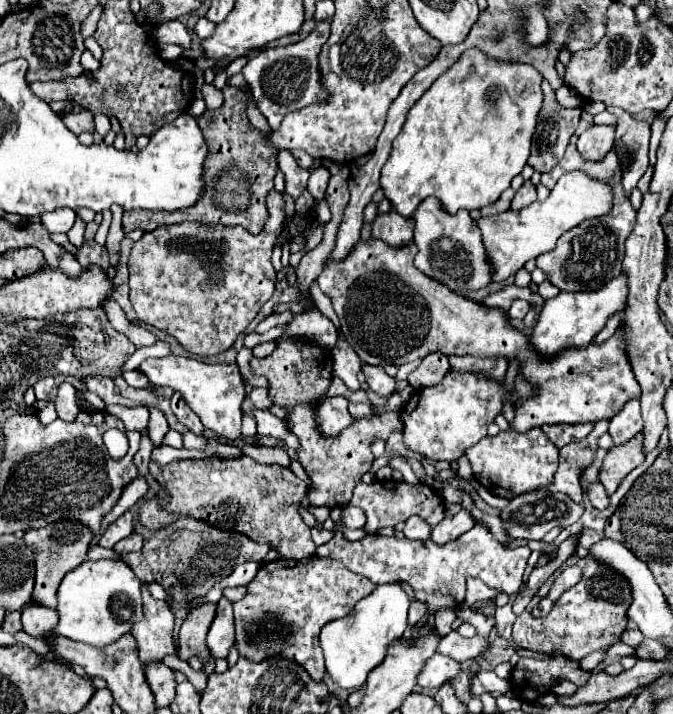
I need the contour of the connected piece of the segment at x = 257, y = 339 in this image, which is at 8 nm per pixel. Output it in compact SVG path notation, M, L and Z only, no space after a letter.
M317 308L313 310L305 310L301 314L295 314L293 320L287 324L287 326L277 326L277 328L271 328L269 332L263 332L263 334L247 334L245 336L245 346L247 348L255 348L257 344L261 342L267 342L267 340L279 340L283 334L293 334L293 336L301 336L305 334L305 338L317 342L319 346L325 346L325 348L333 348L335 342L337 342L337 328L335 328L333 322L323 316Z

